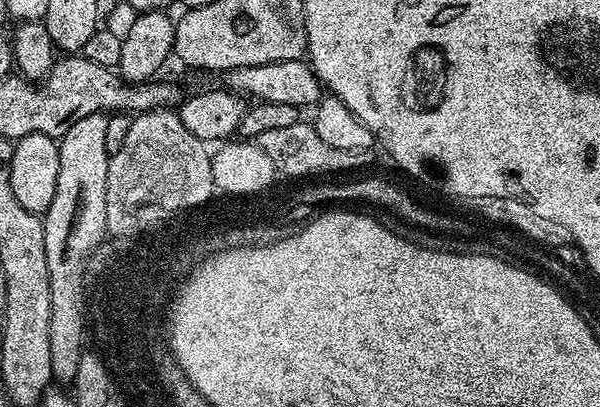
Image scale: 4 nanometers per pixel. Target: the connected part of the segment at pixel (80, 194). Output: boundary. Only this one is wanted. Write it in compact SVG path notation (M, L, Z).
M103 113L87 115L79 123L71 123L67 132L60 134L59 179L55 179L55 199L43 214L43 251L47 251L47 275L51 287L51 319L47 331L47 343L51 343L51 371L53 381L71 383L79 371L79 359L87 352L85 345L85 323L87 327L87 294L81 275L82 261L89 249L96 249L107 237L110 221L107 213L107 171L110 154L107 151L107 123L109 117Z

